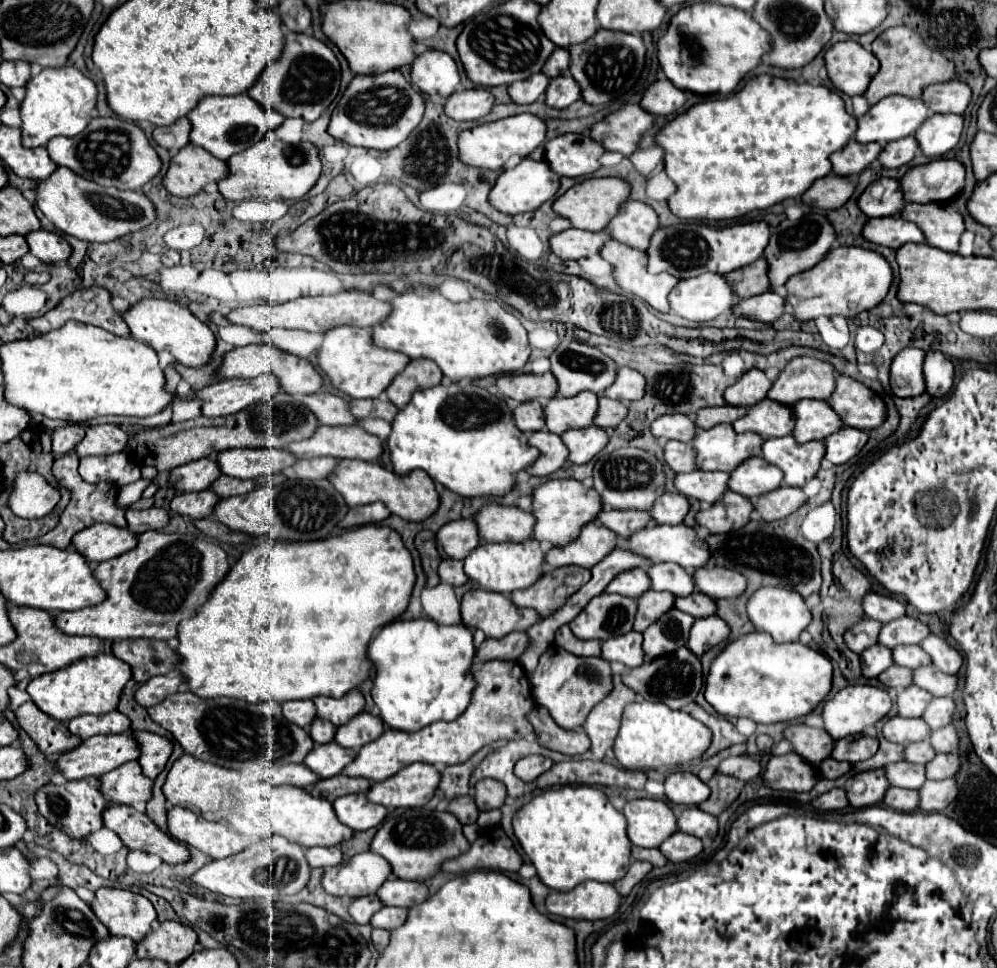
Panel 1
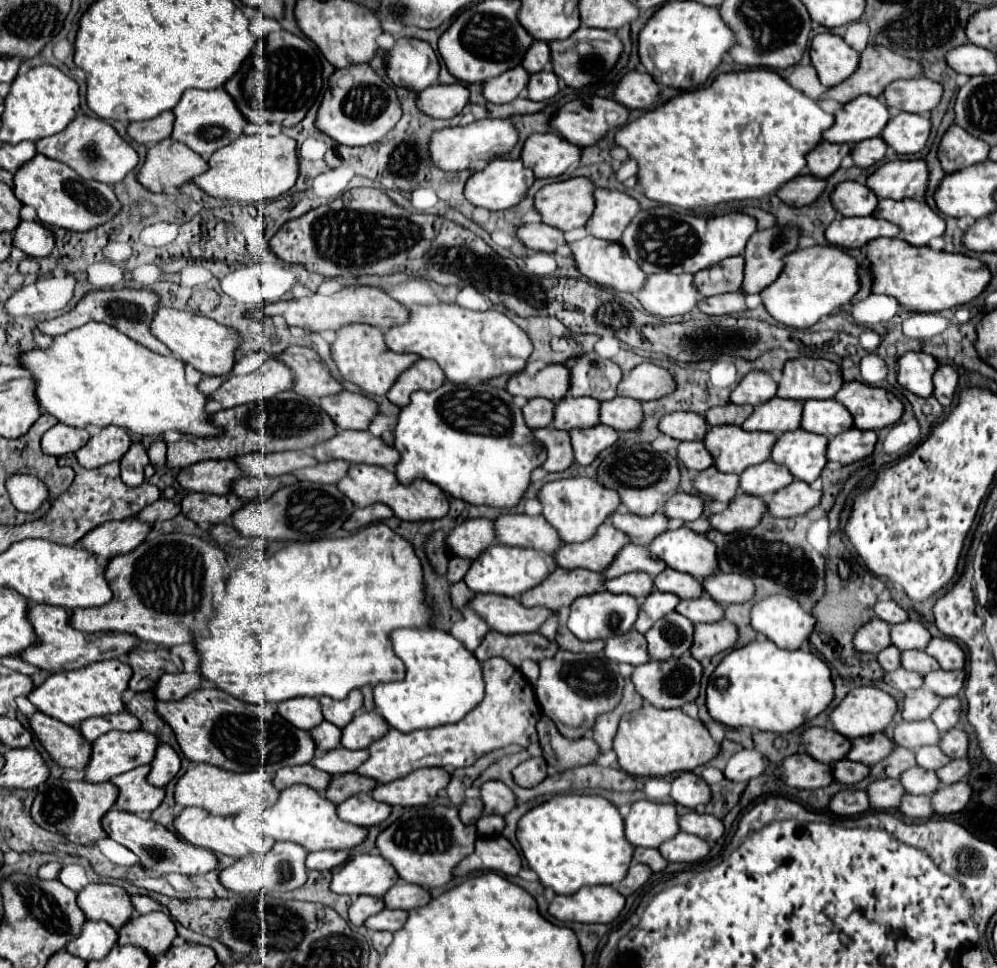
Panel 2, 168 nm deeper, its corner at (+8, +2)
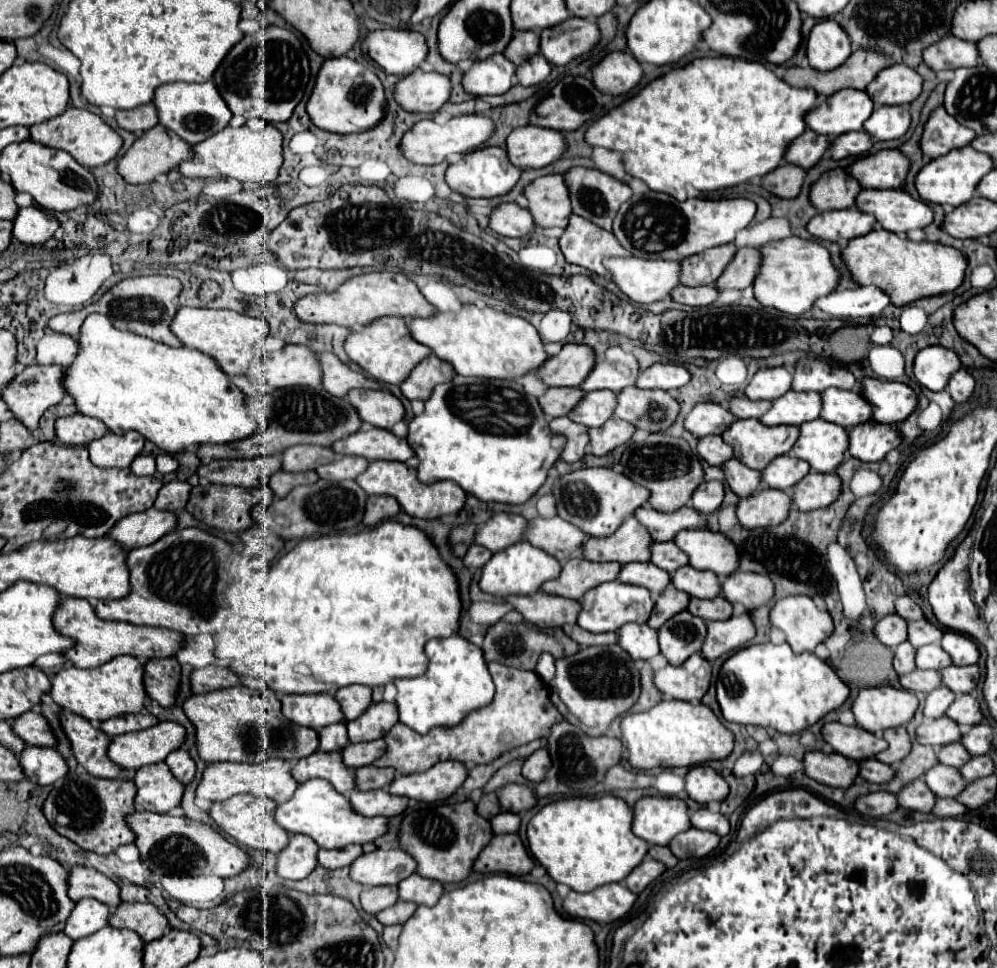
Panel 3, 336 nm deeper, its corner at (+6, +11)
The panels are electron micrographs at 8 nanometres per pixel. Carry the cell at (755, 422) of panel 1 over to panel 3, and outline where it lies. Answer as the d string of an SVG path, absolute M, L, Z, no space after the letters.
M789 390L785 396L773 402L771 412L767 412L767 416L761 418L761 422L767 426L779 426L779 424L801 426L803 422L819 418L821 408L823 408L821 394Z

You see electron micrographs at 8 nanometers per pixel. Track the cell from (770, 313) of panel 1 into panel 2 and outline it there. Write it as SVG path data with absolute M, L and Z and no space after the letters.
M725 293L725 295L715 295L715 297L703 297L699 309L707 315L741 315L747 311L745 305L745 293Z

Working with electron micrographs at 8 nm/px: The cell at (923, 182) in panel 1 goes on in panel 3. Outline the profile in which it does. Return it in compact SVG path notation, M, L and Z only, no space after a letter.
M879 150L847 166L847 174L851 174L861 188L901 188L907 170L909 160L899 150Z

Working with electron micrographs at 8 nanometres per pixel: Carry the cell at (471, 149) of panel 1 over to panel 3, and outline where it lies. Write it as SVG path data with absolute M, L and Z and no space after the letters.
M465 114L447 120L445 124L437 124L433 120L421 120L411 130L403 134L403 140L399 142L399 150L403 158L407 158L413 164L439 164L449 154L465 154L471 150L477 150L493 132L493 124L487 116L479 114Z

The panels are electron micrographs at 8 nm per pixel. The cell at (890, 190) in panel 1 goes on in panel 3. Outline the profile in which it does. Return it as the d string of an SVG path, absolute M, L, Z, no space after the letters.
M835 168L821 174L821 178L811 184L809 200L819 212L845 210L855 204L855 196L859 192L859 182L855 182L843 168Z

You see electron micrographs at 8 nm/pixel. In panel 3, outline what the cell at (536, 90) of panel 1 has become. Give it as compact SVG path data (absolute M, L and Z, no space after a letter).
M495 54L485 60L475 60L463 74L463 88L473 96L503 94L515 82L515 66L503 56Z

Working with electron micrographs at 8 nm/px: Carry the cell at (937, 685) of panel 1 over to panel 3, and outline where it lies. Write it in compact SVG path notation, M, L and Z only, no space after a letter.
M949 666L941 670L941 674L943 674L943 684L955 694L971 694L981 678L979 666Z

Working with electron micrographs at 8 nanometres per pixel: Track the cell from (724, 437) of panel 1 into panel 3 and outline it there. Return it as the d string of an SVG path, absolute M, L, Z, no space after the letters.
M737 420L723 432L735 458L749 468L763 470L773 458L787 454L799 438L797 426L765 426L759 420Z

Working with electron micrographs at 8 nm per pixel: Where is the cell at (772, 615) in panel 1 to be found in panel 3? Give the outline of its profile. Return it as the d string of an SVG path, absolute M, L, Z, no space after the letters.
M787 596L771 608L771 624L785 632L795 654L813 652L817 644L833 634L833 620L827 610L815 606L809 596Z

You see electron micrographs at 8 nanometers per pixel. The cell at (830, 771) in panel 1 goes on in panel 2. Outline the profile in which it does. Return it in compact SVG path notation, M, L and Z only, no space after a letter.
M841 759L841 761L835 761L831 763L831 773L835 777L835 781L839 783L845 783L845 785L851 785L851 783L857 783L861 781L863 777L867 777L867 765L863 763L853 763L849 759Z

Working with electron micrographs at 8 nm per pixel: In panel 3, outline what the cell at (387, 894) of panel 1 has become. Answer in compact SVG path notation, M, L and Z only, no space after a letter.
M411 874L399 884L399 898L415 904L435 906L443 894L443 884L437 880L423 878L419 874Z

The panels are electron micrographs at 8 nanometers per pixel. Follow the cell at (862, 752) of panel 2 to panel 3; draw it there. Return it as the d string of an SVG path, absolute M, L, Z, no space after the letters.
M903 726L885 730L883 738L889 742L889 748L887 748L887 752L881 752L877 756L881 762L895 764L895 762L901 762L911 752L911 736L907 734L907 730Z

